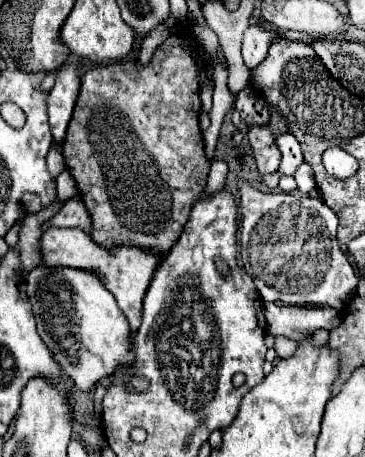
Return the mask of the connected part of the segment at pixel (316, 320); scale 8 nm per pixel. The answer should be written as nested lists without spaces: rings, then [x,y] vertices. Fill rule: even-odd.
[[[267,302],[263,308],[263,314],[265,314],[267,326],[269,326],[269,334],[273,334],[275,338],[285,336],[295,342],[297,342],[297,326],[311,326],[311,332],[305,332],[305,334],[313,334],[315,326],[329,330],[329,326],[341,324],[341,312],[331,306],[279,306],[275,302]]]

